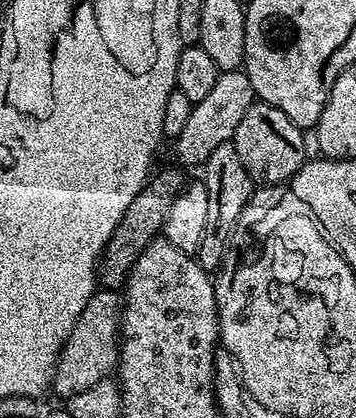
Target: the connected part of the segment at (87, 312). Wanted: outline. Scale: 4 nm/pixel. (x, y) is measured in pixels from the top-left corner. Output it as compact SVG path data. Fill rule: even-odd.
M94 291L92 298L88 298L88 306L84 306L82 317L78 319L76 326L72 326L72 334L68 334L62 353L58 355L52 392L63 398L84 394L84 390L92 390L96 382L107 379L117 369L123 315L124 300L117 291Z

